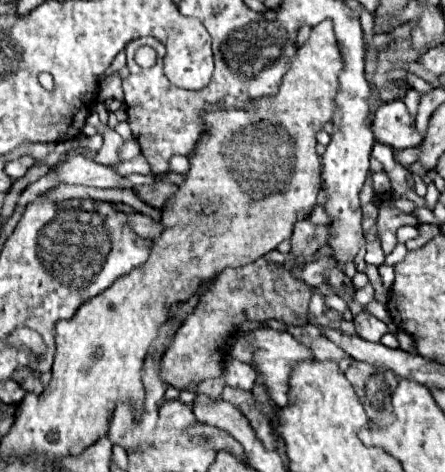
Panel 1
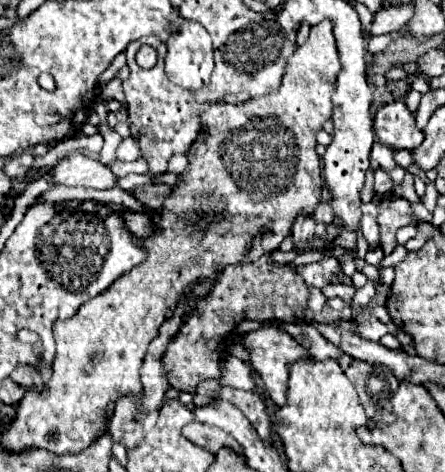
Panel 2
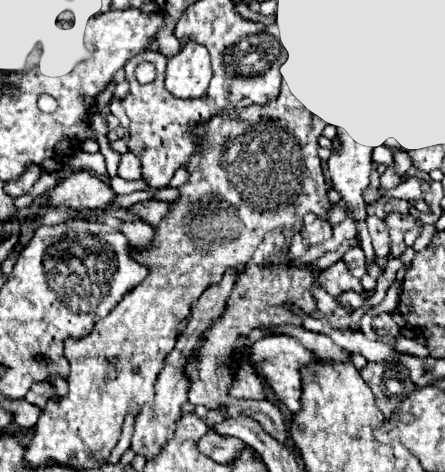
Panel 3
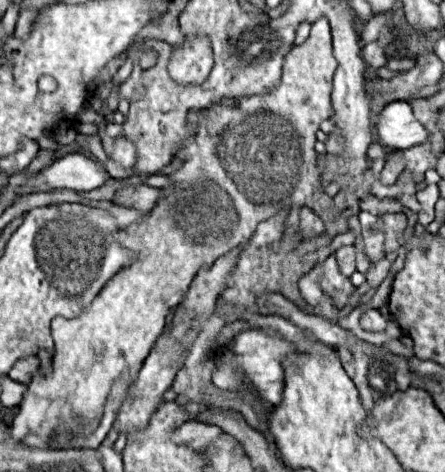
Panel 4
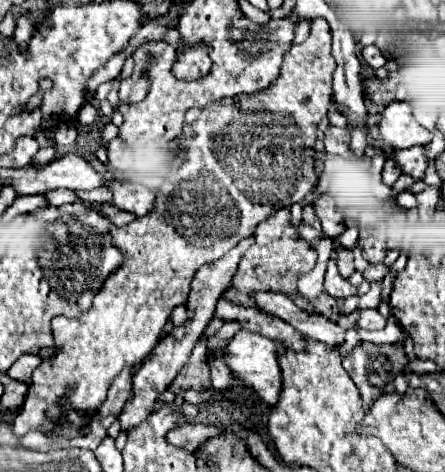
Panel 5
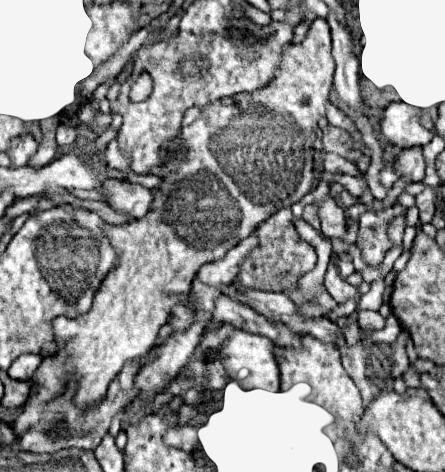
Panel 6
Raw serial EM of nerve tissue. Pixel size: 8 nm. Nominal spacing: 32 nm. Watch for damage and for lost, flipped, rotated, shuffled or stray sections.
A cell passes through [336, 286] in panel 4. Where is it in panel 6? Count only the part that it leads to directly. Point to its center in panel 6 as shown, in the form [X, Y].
[341, 291]

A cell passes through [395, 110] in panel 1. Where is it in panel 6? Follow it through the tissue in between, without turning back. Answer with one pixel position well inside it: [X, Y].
[403, 126]

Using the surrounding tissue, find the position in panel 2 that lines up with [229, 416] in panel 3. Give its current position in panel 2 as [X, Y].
[212, 405]

